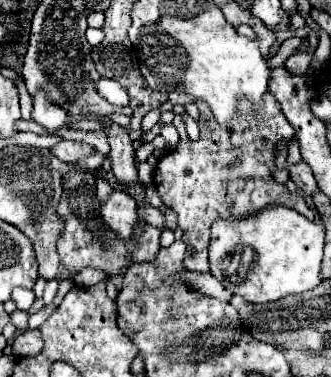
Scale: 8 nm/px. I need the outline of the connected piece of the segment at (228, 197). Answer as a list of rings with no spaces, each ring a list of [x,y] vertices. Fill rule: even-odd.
[[[270,92],[264,94],[262,104],[258,108],[258,114],[254,114],[252,102],[246,100],[246,96],[240,96],[238,100],[238,116],[232,122],[232,132],[226,124],[218,124],[212,116],[212,110],[208,108],[208,104],[204,100],[196,102],[200,108],[200,138],[196,142],[192,142],[186,136],[186,128],[184,128],[184,120],[182,116],[174,118],[174,126],[180,134],[180,142],[176,146],[176,150],[164,154],[154,170],[154,186],[162,198],[162,202],[166,206],[170,206],[176,214],[178,214],[178,226],[184,232],[184,242],[186,242],[186,256],[184,256],[184,266],[188,270],[196,270],[196,272],[208,272],[208,240],[210,240],[210,226],[218,216],[250,216],[254,210],[260,210],[268,204],[284,204],[288,208],[294,208],[296,212],[300,212],[302,216],[306,216],[308,220],[314,220],[314,210],[304,202],[304,198],[298,192],[290,192],[286,188],[286,184],[278,184],[272,176],[270,176],[270,166],[274,168],[274,146],[276,142],[280,142],[284,136],[294,136],[294,128],[290,126],[290,122],[286,120],[286,116],[282,114],[280,104],[274,100],[274,96],[270,96]]]

